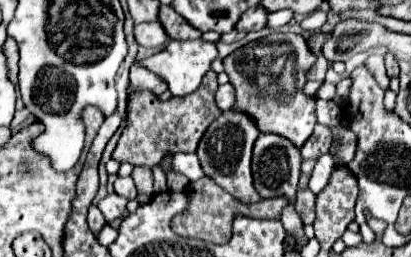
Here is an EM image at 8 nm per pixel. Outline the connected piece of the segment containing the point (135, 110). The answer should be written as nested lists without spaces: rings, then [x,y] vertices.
[[[209,71],[207,79],[199,85],[197,91],[185,97],[171,97],[169,101],[161,101],[155,93],[137,91],[129,85],[127,111],[125,111],[127,125],[113,151],[113,159],[127,161],[131,165],[153,167],[163,159],[165,153],[179,153],[179,151],[193,153],[197,149],[197,143],[201,141],[201,135],[221,115],[221,109],[215,103],[215,89],[217,89],[215,71]]]

